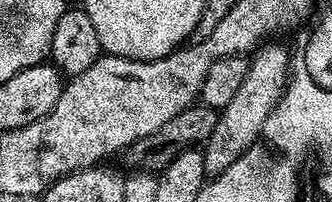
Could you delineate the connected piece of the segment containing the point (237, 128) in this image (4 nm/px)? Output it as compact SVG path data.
M268 41L254 51L253 61L247 67L247 75L237 96L229 100L229 104L219 115L216 128L205 141L202 147L204 175L218 176L250 151L247 149L261 138L269 119L274 115L275 107L283 98L283 91L288 89L287 69L291 66L291 54L281 43L275 41Z

